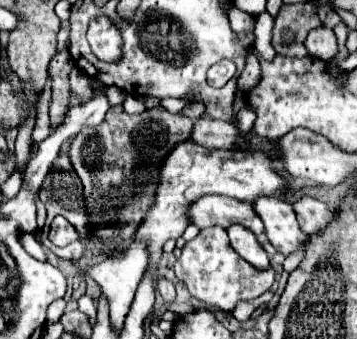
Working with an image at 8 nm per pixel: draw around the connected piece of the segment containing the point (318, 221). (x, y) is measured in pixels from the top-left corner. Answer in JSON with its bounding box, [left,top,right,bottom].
[292,196,332,234]

